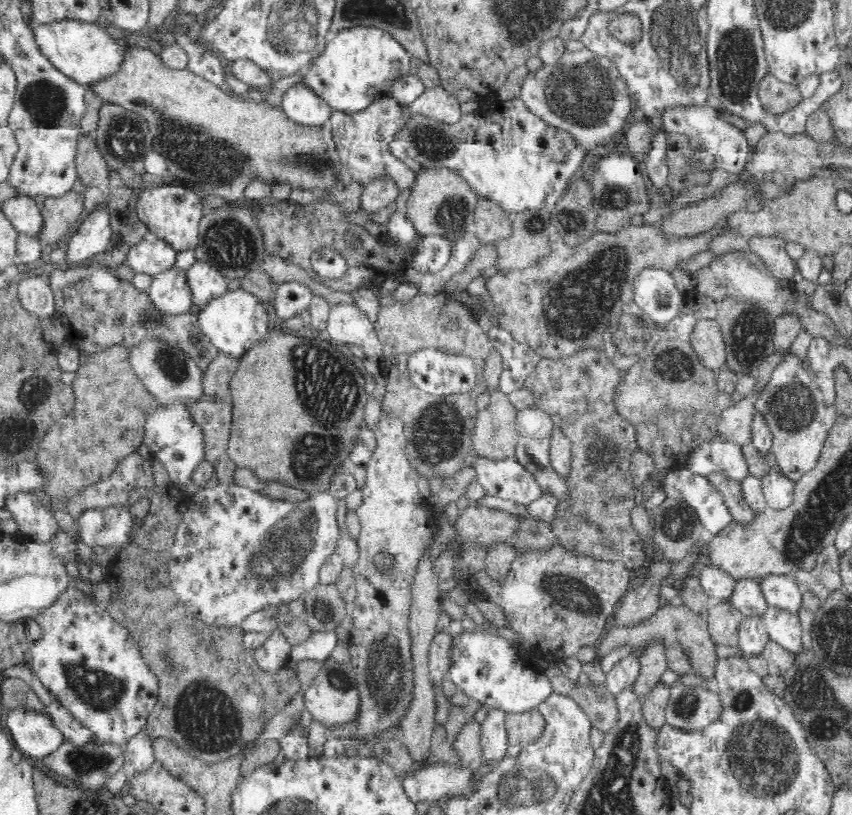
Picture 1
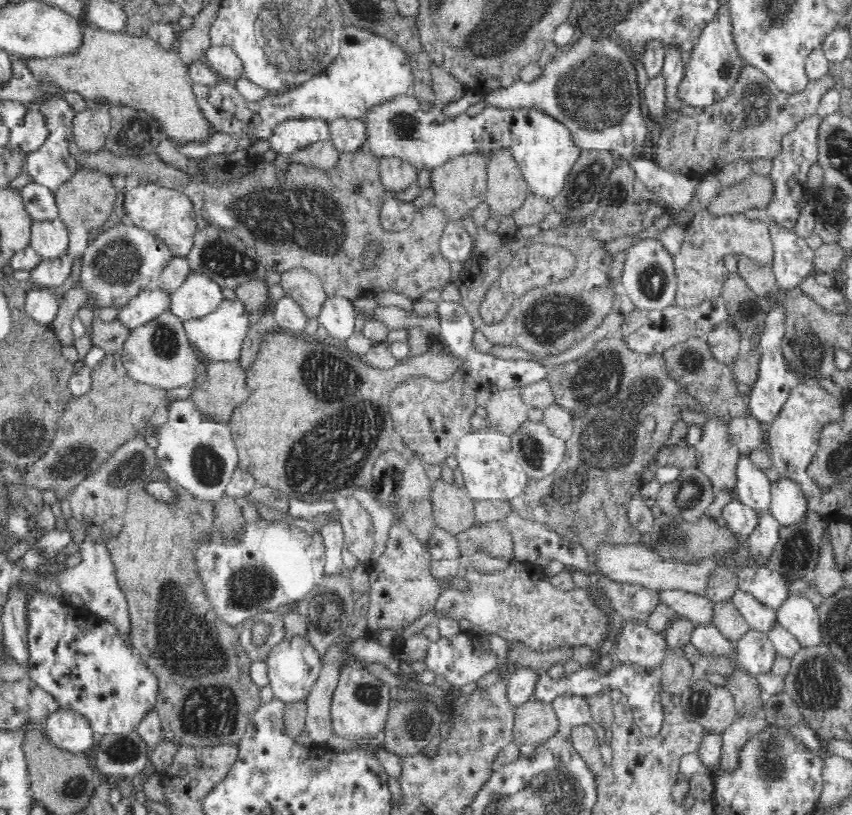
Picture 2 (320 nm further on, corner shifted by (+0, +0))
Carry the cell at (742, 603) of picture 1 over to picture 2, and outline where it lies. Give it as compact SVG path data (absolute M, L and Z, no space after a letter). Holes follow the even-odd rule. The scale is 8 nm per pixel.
M746 567L738 572L738 580L742 591L752 594L753 598L772 610L788 598L788 584L775 570Z

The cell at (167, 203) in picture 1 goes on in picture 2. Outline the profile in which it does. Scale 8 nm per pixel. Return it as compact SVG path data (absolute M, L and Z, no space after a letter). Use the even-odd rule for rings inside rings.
M142 183L136 188L124 191L123 207L126 216L132 220L137 227L149 230L154 236L164 241L173 256L186 257L191 251L196 234L196 218L193 202L190 197L176 189L161 187L157 184Z

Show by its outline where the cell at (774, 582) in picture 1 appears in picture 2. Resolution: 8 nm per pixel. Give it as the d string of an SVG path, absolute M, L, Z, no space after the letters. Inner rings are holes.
M789 591L788 598L775 610L776 622L787 628L802 647L821 642L817 608L806 596Z

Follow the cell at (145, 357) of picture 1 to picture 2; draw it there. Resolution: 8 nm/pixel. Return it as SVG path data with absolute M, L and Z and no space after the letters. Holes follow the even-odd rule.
M166 312L130 333L121 353L122 362L129 376L135 381L154 384L164 390L184 388L192 384L196 376L195 366L198 358L190 344L183 322L174 313Z

